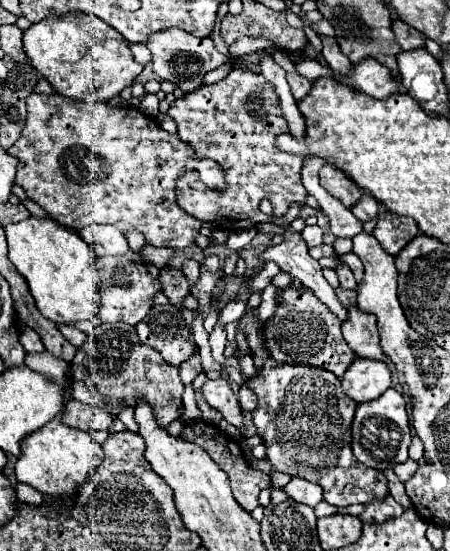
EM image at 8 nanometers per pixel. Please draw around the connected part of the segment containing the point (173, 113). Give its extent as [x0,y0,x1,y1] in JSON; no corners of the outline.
[167,68,309,230]

